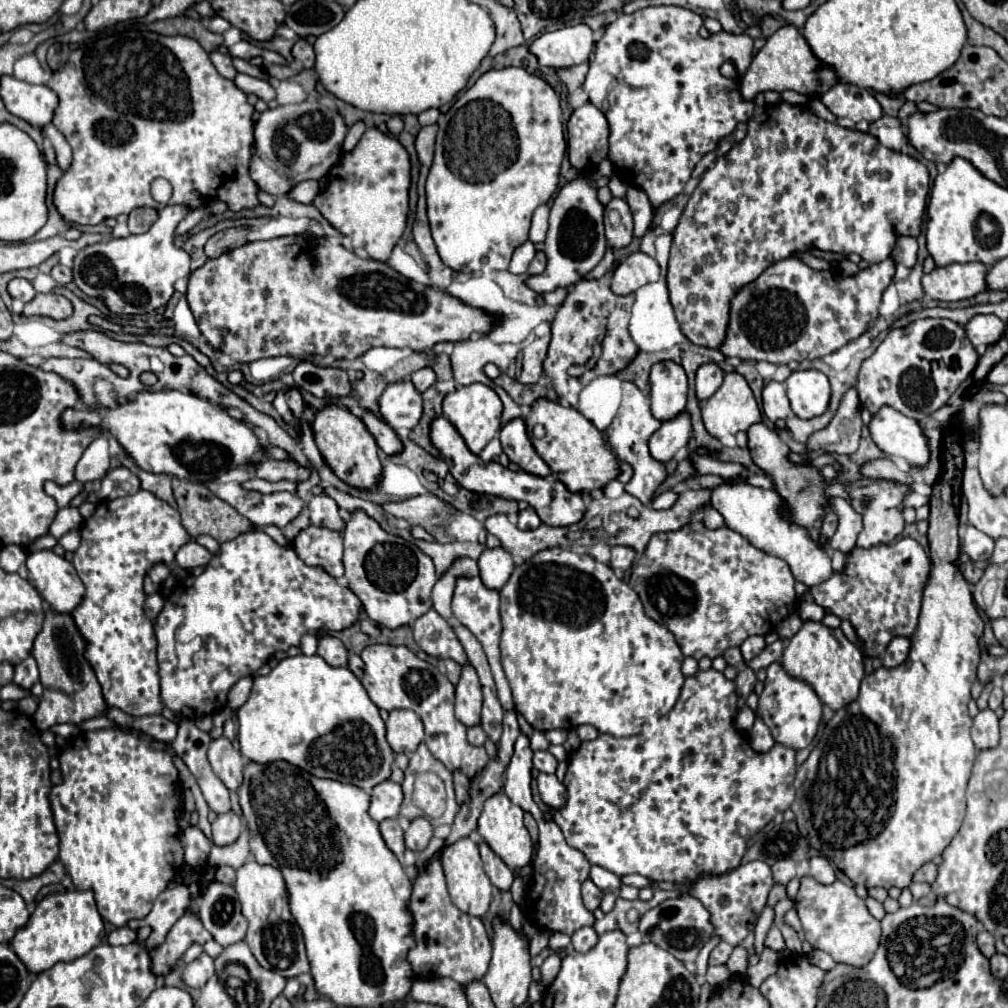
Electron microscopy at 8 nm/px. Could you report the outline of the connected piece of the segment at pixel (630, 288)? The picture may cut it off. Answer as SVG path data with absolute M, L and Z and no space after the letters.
M643 251L631 253L615 271L611 281L611 291L615 295L635 293L639 287L659 279L659 265L653 257Z

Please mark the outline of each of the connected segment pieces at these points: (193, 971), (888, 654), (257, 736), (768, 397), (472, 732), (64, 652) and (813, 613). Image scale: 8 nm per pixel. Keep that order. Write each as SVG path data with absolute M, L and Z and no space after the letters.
M201 953L201 955L203 955L203 957L199 957L199 959L191 961L191 963L183 969L181 979L183 979L183 983L185 983L187 987L201 989L201 987L209 981L211 973L215 973L213 959L211 959L207 953Z
M895 637L889 643L889 647L887 647L887 651L885 651L881 661L883 661L885 667L897 667L907 659L909 651L911 651L911 641L907 637Z
M319 655L285 657L269 675L257 677L249 699L237 709L237 723L241 755L247 761L263 765L287 761L315 777L349 783L363 791L371 791L391 775L393 751L385 741L385 723L379 709L347 667L329 667Z
M771 381L765 385L765 389L763 389L763 411L771 423L775 423L779 419L787 419L791 415L789 397L787 397L783 383Z
M473 725L467 729L467 739L471 745L483 745L487 741L487 735L483 733L481 725Z
M49 609L45 615L43 631L37 635L33 645L33 657L37 659L41 685L43 685L43 695L33 715L33 723L37 725L39 731L47 731L53 725L69 723L69 721L77 725L83 719L101 715L105 711L105 701L101 695L99 681L93 669L87 665L83 657L83 649L85 643L71 621L71 615L59 615Z
M801 601L797 613L803 621L821 621L825 617L825 609L815 605L815 601Z

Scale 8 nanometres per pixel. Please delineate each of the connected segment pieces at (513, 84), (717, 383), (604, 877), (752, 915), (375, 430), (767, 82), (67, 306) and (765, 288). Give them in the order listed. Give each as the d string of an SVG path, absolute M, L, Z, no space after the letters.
M507 67L507 69L491 69L483 73L473 87L469 87L453 105L451 109L439 117L437 121L439 133L437 133L437 145L435 145L435 157L433 165L425 183L425 193L427 193L427 215L429 215L429 225L433 233L433 241L437 245L441 261L451 267L453 271L461 273L473 273L473 271L493 271L493 269L507 269L513 251L523 245L529 239L529 227L531 227L531 217L533 211L547 203L553 193L557 191L559 185L559 171L561 163L565 157L565 131L563 131L563 121L561 121L561 105L559 105L559 95L551 89L547 81L543 81L537 75L527 73L525 69L519 67Z
M715 363L701 365L697 371L697 399L707 401L723 383L723 371Z
M597 865L591 867L591 881L601 891L609 891L609 889L619 889L621 887L621 879L615 873L611 873L611 871L603 869L603 867L597 867Z
M751 861L723 875L699 877L693 883L691 895L703 901L707 909L711 909L711 921L715 921L715 935L719 935L731 945L739 945L747 937L747 933L753 931L755 921L765 907L767 893L771 891L771 887L773 887L773 877L769 865L763 861Z
M365 413L365 415L363 415L363 423L367 425L367 429L369 429L371 435L375 437L379 449L381 449L385 455L397 455L397 453L403 451L401 439L397 437L397 433L395 433L381 417L375 417L373 413Z
M785 25L779 31L775 31L763 49L755 55L753 63L749 65L743 81L741 81L741 93L747 99L753 99L761 91L785 91L793 89L797 93L807 95L809 99L821 97L829 87L837 83L837 77L831 69L819 71L819 61L813 57L807 41L803 39L801 31L795 25Z
M55 293L49 295L37 295L33 301L29 301L23 309L25 317L31 315L41 315L41 317L51 317L51 319L67 319L73 315L73 305Z
M797 257L777 261L765 273L761 273L753 283L743 287L731 301L731 319L727 329L727 339L721 347L725 357L739 357L743 361L769 361L775 365L787 365L791 361L813 361L825 357L843 345L859 339L869 327L875 325L879 313L879 303L883 291L889 287L895 275L895 263L885 259L859 271L855 277L843 277L833 271L815 271Z

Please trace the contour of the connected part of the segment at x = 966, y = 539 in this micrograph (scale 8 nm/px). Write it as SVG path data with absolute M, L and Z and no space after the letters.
M967 527L961 539L961 549L971 557L971 561L987 561L993 553L993 539L975 527Z

